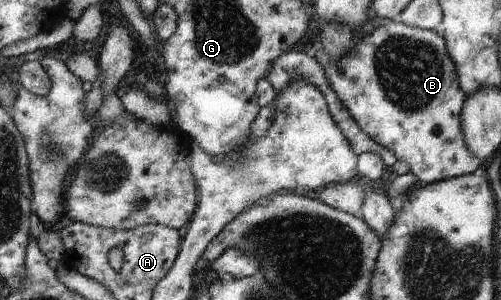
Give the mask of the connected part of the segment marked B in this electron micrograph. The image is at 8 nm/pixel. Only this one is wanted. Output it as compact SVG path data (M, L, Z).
M391 22L383 26L378 26L372 33L364 36L362 40L351 48L351 51L348 54L341 58L340 62L333 61L331 56L328 56L324 50L317 51L314 58L324 67L324 72L328 82L330 83L331 89L336 93L340 102L342 102L342 104L348 109L348 112L352 115L356 124L358 124L358 126L377 145L393 152L396 155L397 160L408 162L408 164L410 164L412 174L417 177L422 184L427 185L431 182L479 172L484 167L484 162L482 162L478 157L475 157L474 154L470 152L468 145L465 143L461 129L461 110L467 94L463 92L459 85L456 64L450 58L450 55L446 50L445 40L436 31L433 31L432 29L411 27L400 22Z

